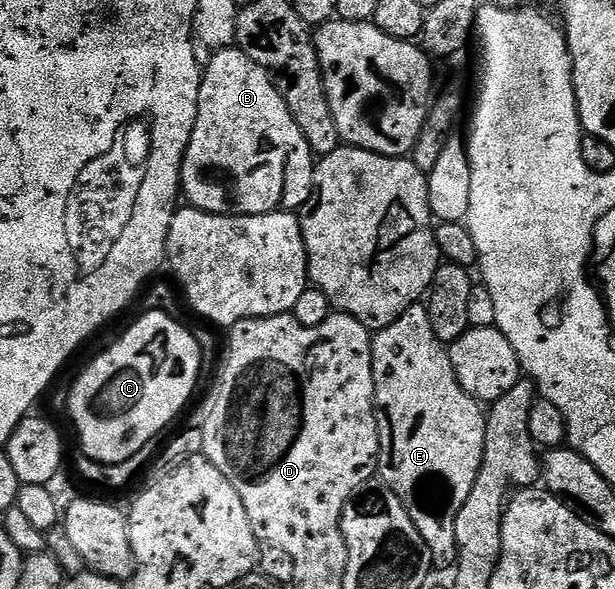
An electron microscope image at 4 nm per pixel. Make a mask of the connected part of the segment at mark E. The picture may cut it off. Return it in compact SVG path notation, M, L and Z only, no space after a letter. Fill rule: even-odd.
M425 305L408 308L404 316L373 335L372 372L374 408L378 415L380 436L377 473L381 481L396 492L412 524L416 524L420 536L424 536L433 569L449 571L458 561L456 516L460 516L460 508L464 508L468 495L472 493L472 484L476 484L484 456L486 410L483 403L477 402L468 396L468 392L464 392L464 388L460 388L447 343L432 332L432 320L428 320Z

